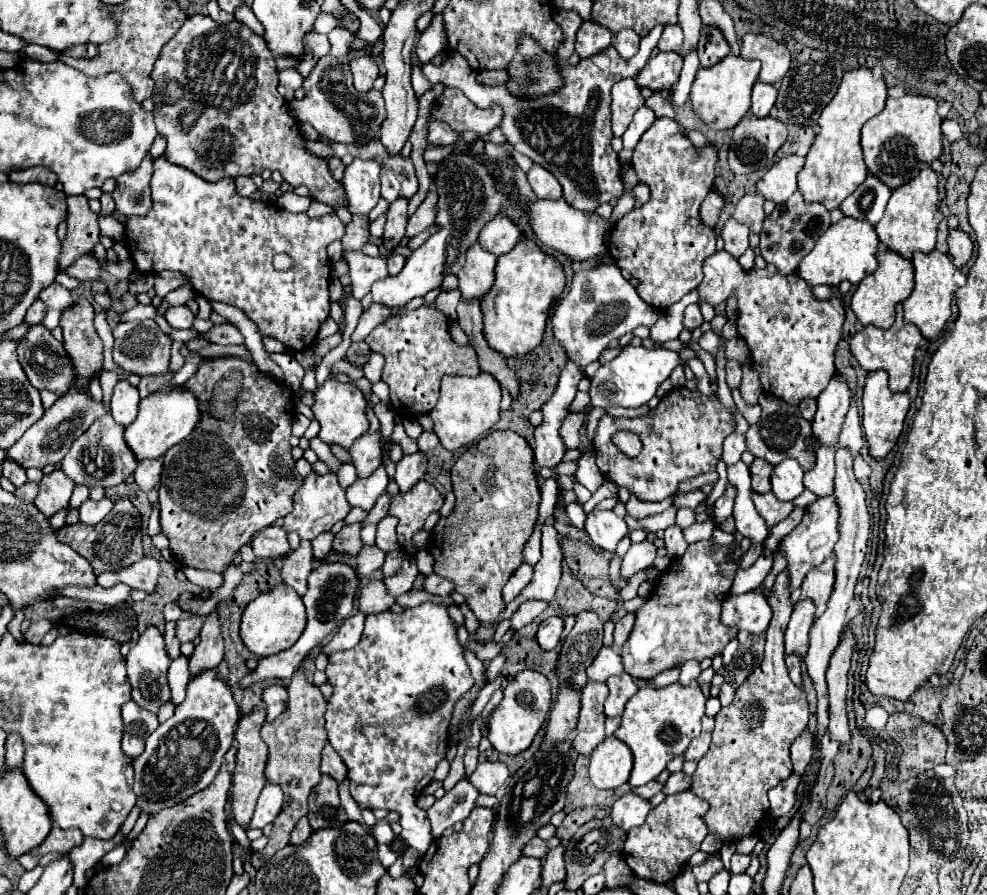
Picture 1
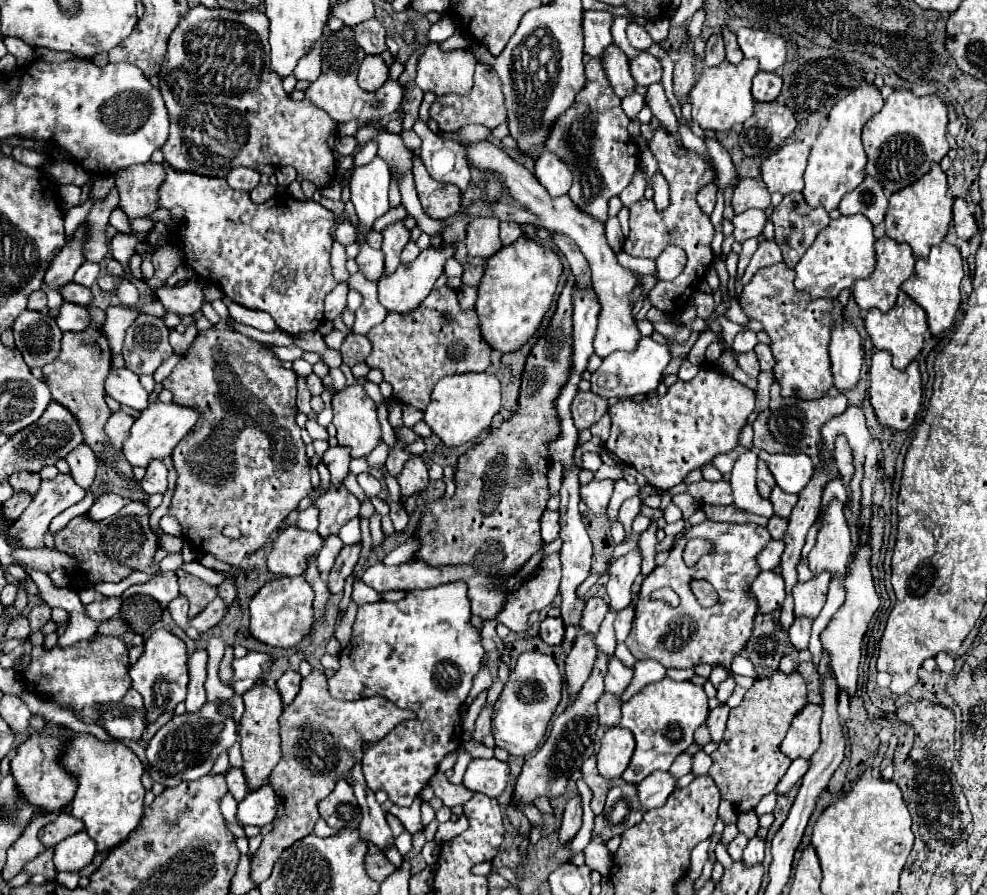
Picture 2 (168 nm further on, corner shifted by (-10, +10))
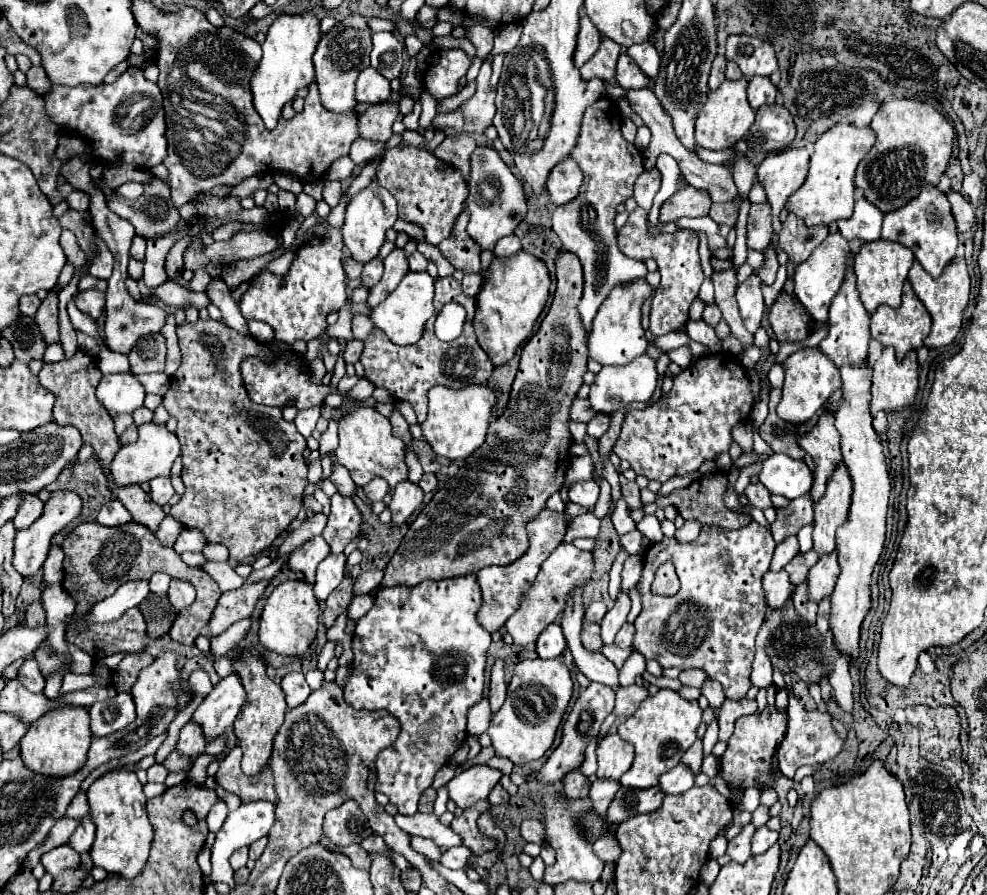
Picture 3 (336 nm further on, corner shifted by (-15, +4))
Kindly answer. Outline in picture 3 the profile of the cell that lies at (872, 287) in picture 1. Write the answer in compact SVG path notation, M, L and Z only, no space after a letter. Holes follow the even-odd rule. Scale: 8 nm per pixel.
M877 239L861 245L861 249L855 253L855 275L857 275L857 289L861 293L863 305L867 307L867 313L873 313L883 303L887 303L889 307L899 307L903 283L907 279L911 265L913 265L913 253L899 243Z

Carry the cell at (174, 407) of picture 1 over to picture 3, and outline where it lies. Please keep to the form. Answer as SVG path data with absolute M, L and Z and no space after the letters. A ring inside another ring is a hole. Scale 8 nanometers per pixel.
M145 423L139 427L139 439L133 445L123 445L109 467L109 473L113 477L113 483L117 487L127 487L127 485L143 485L149 483L155 477L169 477L171 465L175 457L181 453L181 445L175 437L175 433L169 433L165 425L153 425Z

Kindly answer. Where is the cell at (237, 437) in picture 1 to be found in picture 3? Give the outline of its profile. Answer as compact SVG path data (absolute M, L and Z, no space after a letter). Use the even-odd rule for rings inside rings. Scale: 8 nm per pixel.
M199 319L197 323L185 321L177 325L177 337L183 361L171 379L169 391L163 395L163 407L177 419L175 435L181 443L181 479L185 493L169 513L185 527L201 529L209 543L223 543L229 549L229 561L237 565L265 551L301 511L301 495L307 487L307 465L303 459L307 447L305 437L295 429L295 423L281 417L281 409L255 405L245 393L239 365L247 357L273 359L267 345L213 319Z

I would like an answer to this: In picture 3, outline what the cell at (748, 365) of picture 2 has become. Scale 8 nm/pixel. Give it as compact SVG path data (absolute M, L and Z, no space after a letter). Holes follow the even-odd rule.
M725 269L725 271L715 271L713 273L713 285L715 285L715 303L723 313L723 319L731 327L731 335L737 339L743 339L743 343L749 343L747 347L753 345L753 335L749 335L743 327L739 307L735 301L735 289L737 289L737 273L735 269Z

